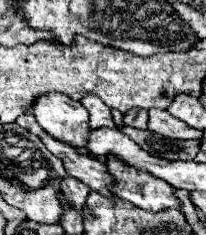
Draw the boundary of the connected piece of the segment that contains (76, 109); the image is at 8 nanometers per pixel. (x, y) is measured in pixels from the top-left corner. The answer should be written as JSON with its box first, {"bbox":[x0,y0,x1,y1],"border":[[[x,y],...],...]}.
{"bbox":[35,94,89,148],"border":[[[51,94],[39,100],[35,106],[35,118],[39,126],[59,142],[75,148],[85,148],[89,140],[89,112],[81,102],[63,94]]]}

